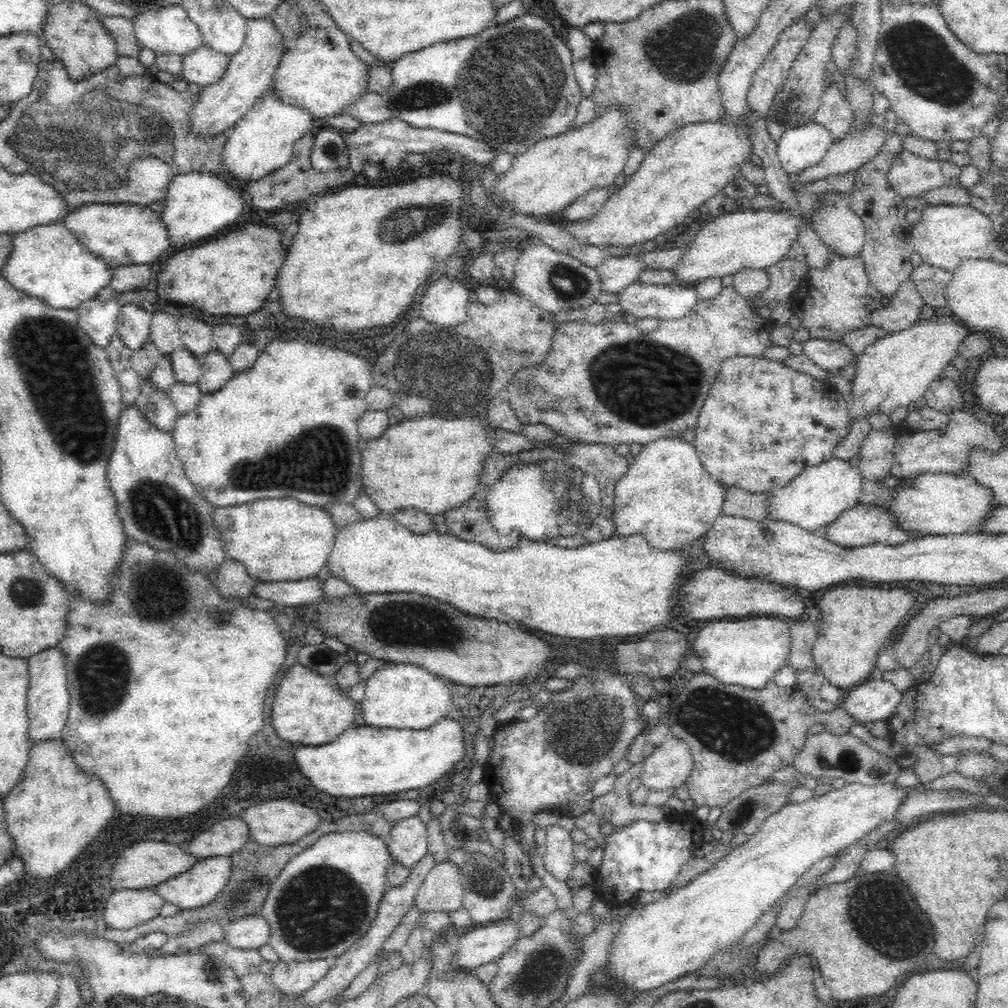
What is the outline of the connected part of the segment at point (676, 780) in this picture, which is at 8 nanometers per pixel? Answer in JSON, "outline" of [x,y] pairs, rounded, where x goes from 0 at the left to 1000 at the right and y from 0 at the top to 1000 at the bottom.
{"outline":[[[664,728],[635,760],[637,778],[644,784],[678,780],[688,762],[683,736]]]}

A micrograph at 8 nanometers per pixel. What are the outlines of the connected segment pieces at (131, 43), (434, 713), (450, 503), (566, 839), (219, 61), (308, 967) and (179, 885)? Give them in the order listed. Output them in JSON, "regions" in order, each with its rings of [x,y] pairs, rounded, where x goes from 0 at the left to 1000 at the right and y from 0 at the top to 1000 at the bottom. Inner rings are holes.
{"regions":[[[[101,15],[98,21],[111,38],[116,56],[136,56],[140,46],[133,36],[132,26],[127,18]]],[[[377,657],[360,678],[361,691],[355,696],[355,708],[361,720],[415,724],[446,705],[448,693],[442,681],[433,671],[409,658]]],[[[413,415],[388,422],[377,435],[359,439],[357,464],[354,464],[358,484],[378,510],[390,512],[403,505],[415,505],[424,509],[439,510],[463,497],[470,488],[473,470],[480,452],[489,448],[484,438],[480,438],[483,423],[478,423],[472,415]]],[[[556,817],[542,819],[543,833],[540,843],[540,856],[543,865],[554,873],[563,873],[572,856],[567,847],[569,836],[566,825]]],[[[200,41],[180,54],[179,75],[198,85],[215,78],[223,68],[227,56]]],[[[276,952],[271,955],[269,971],[282,983],[298,986],[306,984],[325,963],[328,952]]],[[[229,849],[200,852],[196,857],[156,880],[165,895],[188,902],[210,895],[229,875],[233,860]]]]}

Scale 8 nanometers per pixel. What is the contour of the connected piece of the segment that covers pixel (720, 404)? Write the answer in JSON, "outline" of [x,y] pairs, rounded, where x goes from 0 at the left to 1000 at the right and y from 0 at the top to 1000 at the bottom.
{"outline":[[[726,353],[720,355],[714,361],[714,365],[707,373],[704,387],[700,391],[700,397],[694,404],[691,411],[691,416],[688,426],[688,436],[686,438],[688,446],[690,446],[690,451],[694,455],[694,461],[698,469],[703,470],[704,474],[714,479],[716,482],[731,482],[739,487],[747,489],[758,489],[766,483],[776,482],[778,479],[784,478],[790,470],[799,466],[802,462],[813,461],[821,456],[824,456],[828,444],[839,435],[842,427],[845,427],[845,415],[843,415],[840,397],[837,393],[826,384],[821,377],[812,377],[803,371],[798,371],[787,366],[778,364],[775,359],[766,359],[757,353]]]}

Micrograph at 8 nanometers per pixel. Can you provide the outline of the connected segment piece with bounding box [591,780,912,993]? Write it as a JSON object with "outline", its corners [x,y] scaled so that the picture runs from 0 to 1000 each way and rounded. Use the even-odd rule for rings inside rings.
{"outline":[[[853,775],[838,776],[835,782],[826,781],[825,784],[817,786],[817,788],[810,788],[802,794],[794,794],[794,796],[787,796],[787,794],[781,794],[778,800],[774,800],[770,806],[764,808],[754,821],[744,828],[744,832],[738,835],[736,838],[726,842],[720,849],[713,851],[706,860],[694,867],[687,868],[678,878],[673,878],[664,884],[658,886],[658,888],[650,888],[647,895],[637,897],[637,899],[631,899],[626,901],[622,906],[613,908],[609,913],[609,929],[605,931],[603,935],[603,940],[601,940],[601,950],[599,950],[599,956],[588,965],[586,969],[586,978],[590,981],[596,979],[599,983],[611,983],[612,984],[639,984],[647,982],[652,978],[663,976],[666,972],[681,966],[683,962],[687,962],[687,958],[692,958],[696,956],[696,952],[700,952],[700,948],[704,946],[704,942],[708,938],[718,938],[718,935],[724,935],[722,931],[728,931],[726,927],[730,927],[730,931],[734,931],[745,919],[754,911],[754,909],[769,897],[783,881],[794,871],[795,868],[800,866],[808,857],[810,857],[815,851],[819,849],[825,849],[833,841],[837,841],[840,837],[843,837],[846,833],[855,831],[865,824],[867,821],[876,817],[877,814],[885,813],[891,811],[891,807],[895,803],[895,800],[900,796],[902,792],[901,788],[905,786],[905,782],[901,780],[895,780],[893,776],[885,775],[869,775],[866,777],[855,777]]]}

